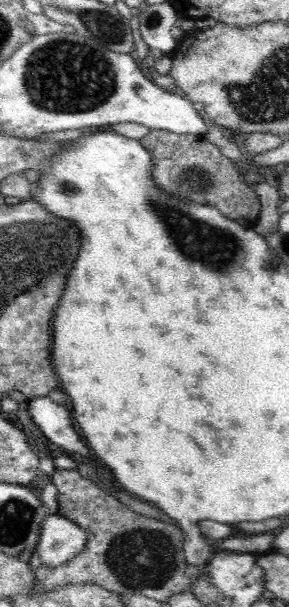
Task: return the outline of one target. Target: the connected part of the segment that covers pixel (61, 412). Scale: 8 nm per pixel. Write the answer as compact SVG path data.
M47 397L28 399L28 413L33 422L53 444L67 450L70 455L86 458L89 447L82 435L73 427L69 409Z

